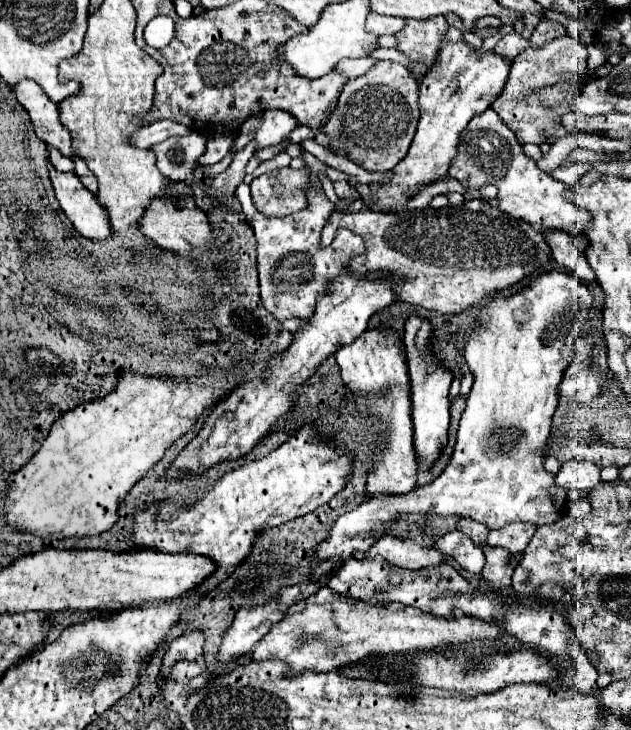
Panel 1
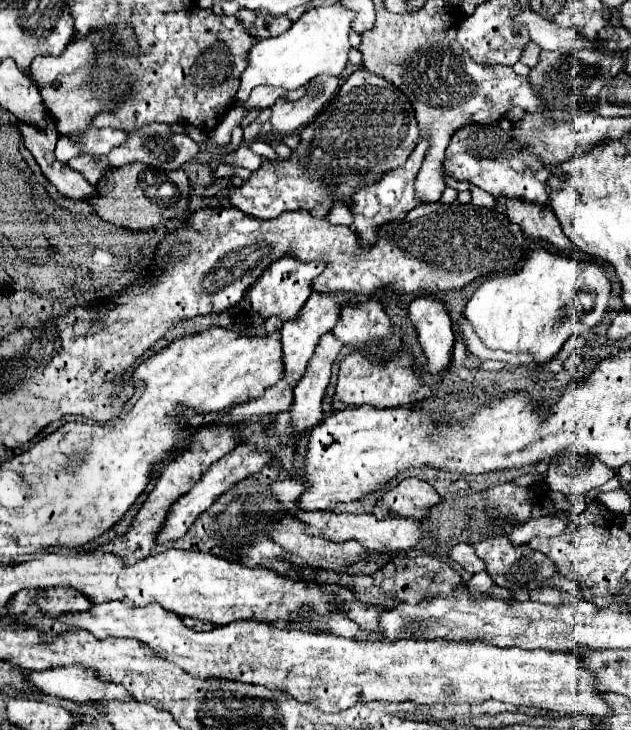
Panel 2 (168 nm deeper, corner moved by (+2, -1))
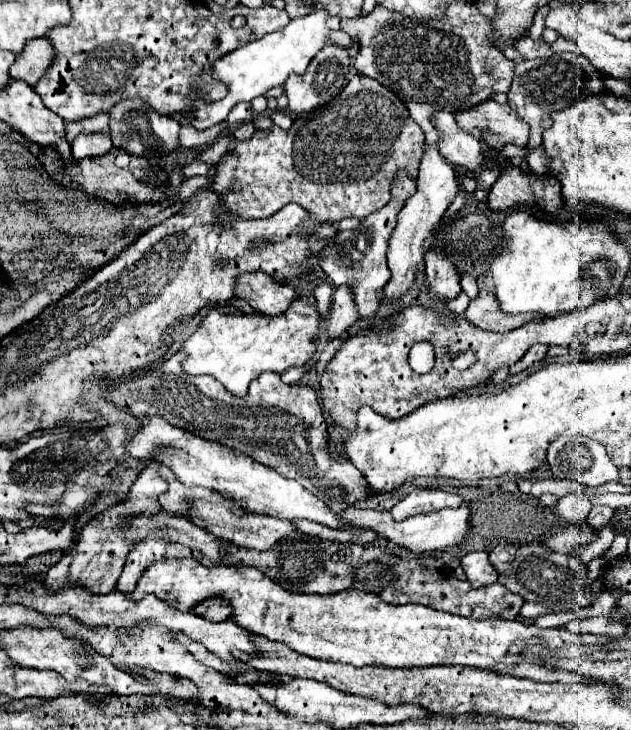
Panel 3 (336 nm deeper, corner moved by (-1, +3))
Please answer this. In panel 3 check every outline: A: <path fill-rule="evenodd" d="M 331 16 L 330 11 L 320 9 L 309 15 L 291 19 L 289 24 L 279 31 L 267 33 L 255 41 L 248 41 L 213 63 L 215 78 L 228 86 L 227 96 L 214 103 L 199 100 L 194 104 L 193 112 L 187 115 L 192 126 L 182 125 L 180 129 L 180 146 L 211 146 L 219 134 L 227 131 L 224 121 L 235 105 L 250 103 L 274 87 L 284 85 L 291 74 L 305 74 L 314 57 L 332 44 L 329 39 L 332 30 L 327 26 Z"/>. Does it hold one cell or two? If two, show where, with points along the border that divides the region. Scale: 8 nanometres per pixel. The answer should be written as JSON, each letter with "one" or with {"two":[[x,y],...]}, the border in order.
{"A":{"two":[[223,122],[218,122],[203,130],[191,126]]}}

